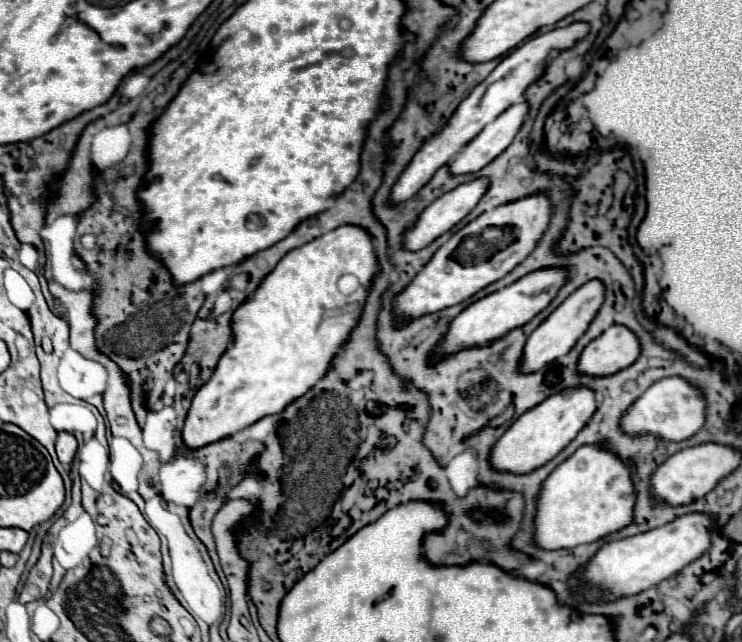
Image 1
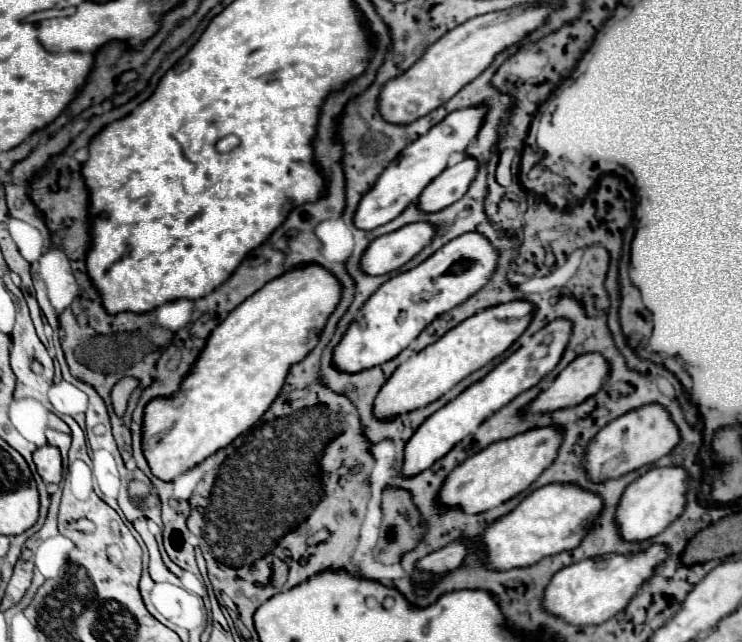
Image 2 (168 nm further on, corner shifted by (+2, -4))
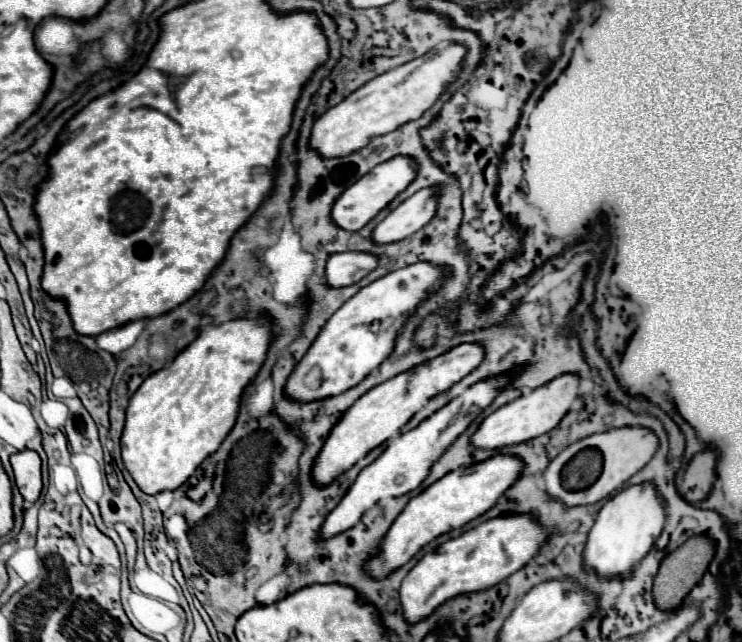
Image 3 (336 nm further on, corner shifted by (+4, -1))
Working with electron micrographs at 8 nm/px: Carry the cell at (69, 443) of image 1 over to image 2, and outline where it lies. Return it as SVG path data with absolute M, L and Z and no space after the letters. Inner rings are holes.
M53 445L39 447L33 455L33 461L37 465L37 473L47 481L47 483L57 483L63 479L63 459L61 451Z

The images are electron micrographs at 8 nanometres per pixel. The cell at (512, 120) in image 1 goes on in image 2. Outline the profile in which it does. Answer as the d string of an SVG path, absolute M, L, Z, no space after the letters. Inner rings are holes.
M465 155L465 159L453 167L447 167L437 179L433 179L425 191L421 193L417 205L423 211L439 211L465 195L471 181L475 179L479 169L479 161L473 155Z

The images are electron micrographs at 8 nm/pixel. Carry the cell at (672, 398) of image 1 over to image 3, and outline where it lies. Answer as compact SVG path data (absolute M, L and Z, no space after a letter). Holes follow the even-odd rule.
M617 428L617 432L601 432L601 434L593 434L585 440L579 440L577 444L571 444L569 448L565 448L559 456L555 456L551 460L551 464L547 466L545 474L543 474L543 492L549 494L555 500L561 500L567 508L573 506L587 506L587 504L597 504L601 500L605 500L609 494L613 494L615 490L619 490L633 474L637 474L655 454L657 450L657 438L653 436L653 432L649 432L647 428ZM585 448L595 448L601 456L603 456L603 470L599 474L599 478L583 490L577 492L569 492L561 486L561 468L581 450Z

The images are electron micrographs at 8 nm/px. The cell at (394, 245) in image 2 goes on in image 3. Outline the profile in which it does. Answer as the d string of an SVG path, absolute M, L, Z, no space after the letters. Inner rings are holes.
M363 252L333 254L329 256L325 266L325 284L331 288L345 288L357 284L373 270L373 264L377 264L377 258L371 254Z

